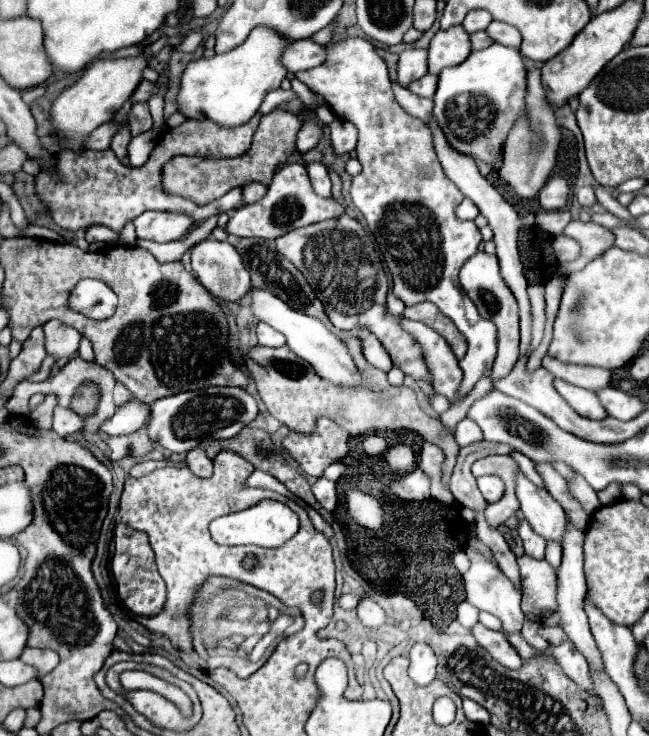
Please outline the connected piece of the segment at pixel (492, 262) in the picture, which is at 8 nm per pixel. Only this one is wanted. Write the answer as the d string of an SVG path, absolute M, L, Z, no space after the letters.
M480 250L472 258L468 258L464 262L464 266L460 268L460 284L466 290L468 298L472 298L472 302L476 304L480 316L484 316L484 318L488 318L488 320L492 320L496 324L496 328L498 328L498 356L496 356L496 362L494 362L494 368L492 368L490 376L480 379L470 391L470 394L460 404L454 404L444 414L440 414L440 420L446 426L450 426L450 428L454 428L460 420L466 418L466 412L468 412L472 400L478 400L484 394L488 394L494 388L494 382L496 380L500 380L500 378L504 378L504 376L510 374L510 370L516 364L518 340L520 340L520 332L518 332L518 304L516 304L516 298L512 296L510 288L506 286L506 282L500 276L498 260L496 260L494 254L486 254L486 252Z

